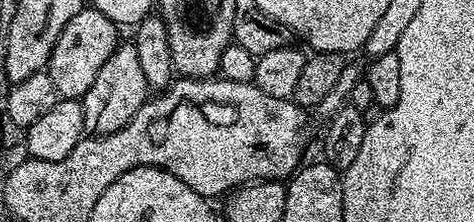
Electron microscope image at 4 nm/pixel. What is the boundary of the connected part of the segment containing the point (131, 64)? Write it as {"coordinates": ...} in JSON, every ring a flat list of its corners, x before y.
{"coordinates":[[130,40,123,41,112,52,112,56,104,60,104,66,100,68,100,72,96,72,96,80,92,80,88,92,80,100,86,134,111,134,124,128,124,124,128,124,128,120,132,120,132,116,140,112,140,108,147,100,148,87,144,80,144,71,140,68,140,59,136,56,134,43]]}

